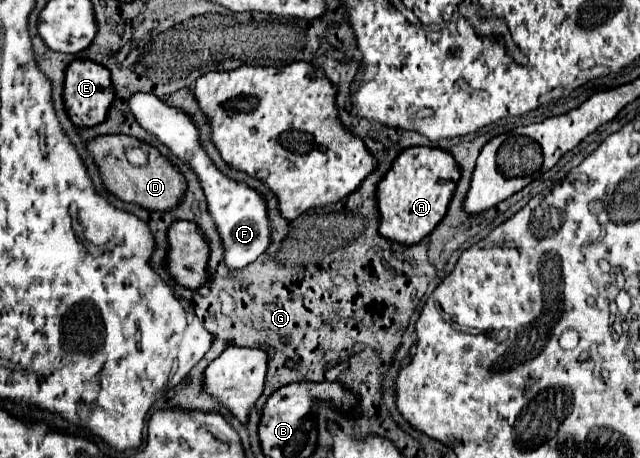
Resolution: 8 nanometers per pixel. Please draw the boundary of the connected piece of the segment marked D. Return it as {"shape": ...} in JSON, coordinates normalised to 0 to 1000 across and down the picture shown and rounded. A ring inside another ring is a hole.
{"shape":[[[163,295],[163,299],[150,299],[147,308],[138,312],[138,330],[147,338],[147,352],[156,365],[156,382],[166,400],[166,408],[191,439],[197,443],[213,443],[225,456],[234,461],[263,461],[272,456],[281,443],[281,430],[288,430],[288,413],[291,413],[291,391],[288,382],[278,373],[278,365],[272,365],[269,352],[263,352],[256,338],[250,347],[247,325],[234,321],[231,312],[222,312],[213,299],[203,295]],[[203,321],[222,321],[231,330],[231,356],[222,365],[209,365],[200,356],[197,347],[197,325]]]}

